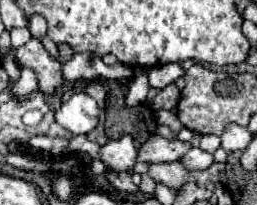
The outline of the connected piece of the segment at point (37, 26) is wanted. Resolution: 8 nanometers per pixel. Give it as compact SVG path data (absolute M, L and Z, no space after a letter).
M33 16L33 18L29 20L29 30L31 30L31 34L33 34L37 40L43 40L43 36L47 34L47 22L45 22L45 18L43 18L43 16Z

